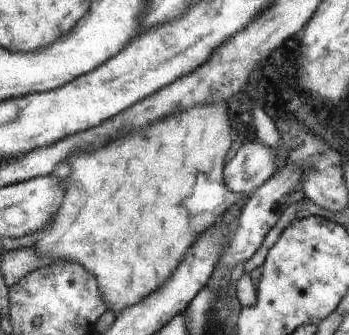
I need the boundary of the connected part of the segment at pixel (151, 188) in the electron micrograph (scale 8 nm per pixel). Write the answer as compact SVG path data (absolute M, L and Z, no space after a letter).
M230 101L214 102L214 104L202 104L184 110L184 112L176 112L169 116L164 116L163 120L156 120L154 124L150 124L144 130L134 130L133 132L121 133L116 136L116 139L111 139L109 143L104 144L98 150L92 152L82 152L78 156L74 156L70 160L70 165L73 168L70 179L70 188L68 188L68 196L64 200L64 207L58 215L56 228L52 228L48 232L48 236L44 236L44 240L40 240L38 248L42 248L48 256L60 256L60 258L68 258L73 263L84 265L84 268L91 274L94 274L99 288L103 292L105 301L108 302L108 308L115 313L120 314L126 307L134 306L140 303L140 300L151 295L156 288L160 288L166 280L172 276L172 272L179 267L183 262L184 256L191 250L191 246L199 239L200 235L208 231L208 228L213 228L218 219L232 207L232 204L238 202L238 198L232 194L230 189L227 189L226 182L223 180L223 172L225 168L225 158L232 146L232 138L230 138L230 124L228 124L228 114L226 108L230 106Z

